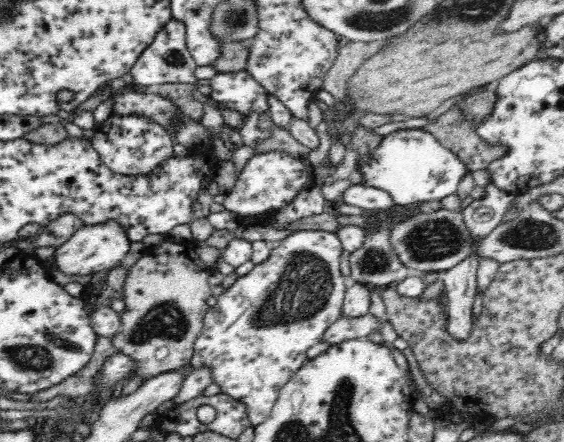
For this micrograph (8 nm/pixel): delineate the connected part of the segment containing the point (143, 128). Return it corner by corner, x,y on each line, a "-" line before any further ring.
111,114
105,122
95,124
93,129
94,134
90,140
93,148
97,150
101,161
117,174
145,176
176,156
174,141
168,131
146,116

